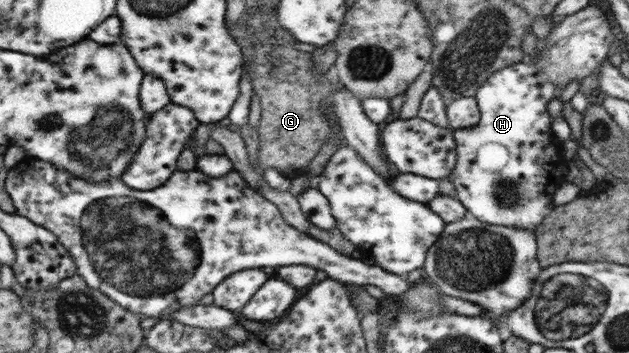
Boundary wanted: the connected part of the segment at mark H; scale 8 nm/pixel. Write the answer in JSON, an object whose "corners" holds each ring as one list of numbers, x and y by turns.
{"corners":[[518,62,489,75,477,89,480,121,469,129,453,132,457,159,448,180,457,189,457,199,468,213,497,226,534,230,553,210,554,194,564,181,567,160,561,151,561,141,553,135,552,118,547,112,549,100,555,98,554,85,534,64]]}

